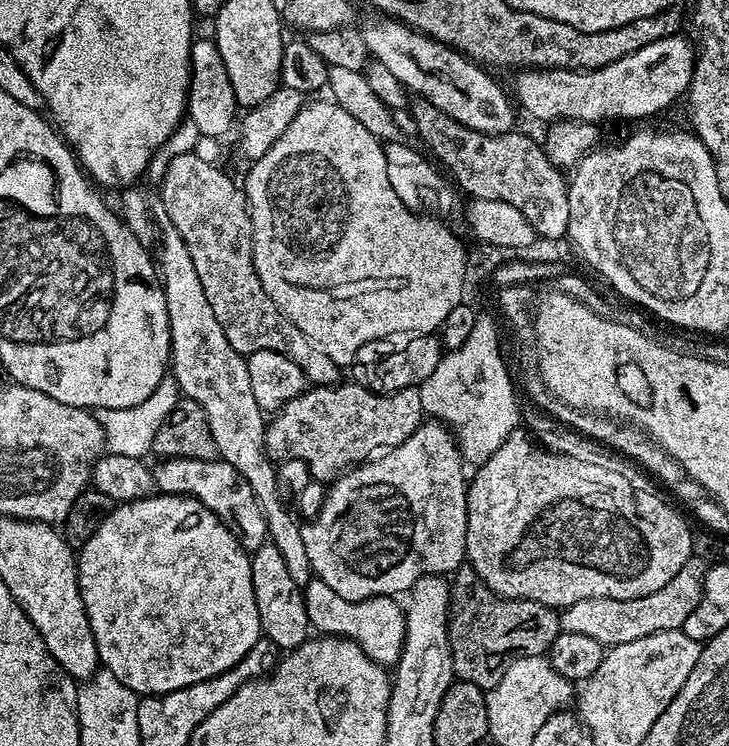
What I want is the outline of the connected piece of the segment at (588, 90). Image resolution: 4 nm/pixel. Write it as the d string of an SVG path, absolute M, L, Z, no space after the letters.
M677 34L674 36L667 36L666 38L662 38L658 42L650 42L650 46L642 46L642 50L638 50L634 54L626 54L626 58L618 58L618 62L610 62L610 66L602 66L601 68L586 68L583 70L577 70L574 68L526 68L526 69L517 71L515 73L515 76L516 76L516 96L517 96L517 97L515 96L515 99L518 101L518 104L519 104L518 99L520 99L521 106L524 107L525 110L528 111L529 114L532 115L534 119L546 120L545 122L569 121L569 120L583 120L585 122L601 122L600 120L616 120L616 119L618 119L618 120L640 120L640 121L636 121L636 122L644 122L644 121L647 121L647 120L644 120L647 118L647 116L652 116L655 114L655 112L660 112L663 110L663 108L670 107L671 104L674 103L675 100L679 98L679 96L681 99L681 97L683 97L685 95L685 93L687 93L688 86L689 86L689 84L692 83L692 72L696 68L696 57L697 57L697 55L698 55L698 52L697 52L697 49L694 47L693 41L691 44L691 42L688 41L686 37L684 37L684 34Z

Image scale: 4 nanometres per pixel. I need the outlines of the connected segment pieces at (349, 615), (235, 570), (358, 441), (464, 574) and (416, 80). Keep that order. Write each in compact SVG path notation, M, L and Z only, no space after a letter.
M312 578L302 588L308 623L317 633L331 636L345 636L355 644L361 644L364 651L385 666L395 666L404 649L406 622L404 608L396 605L391 596L375 596L369 600L347 600L342 594L334 594L326 582Z
M153 494L151 496L142 497L140 500L117 503L112 511L109 512L106 519L100 523L98 530L94 530L94 534L90 534L90 538L87 542L78 549L78 555L76 557L76 577L78 578L78 586L80 587L80 593L82 594L82 602L84 603L84 609L86 610L86 618L90 622L90 630L94 634L94 646L98 646L101 665L108 668L110 674L114 674L114 678L118 678L118 682L122 682L122 686L126 686L130 691L136 693L136 695L141 698L146 696L161 696L162 694L173 692L174 690L180 690L186 686L194 686L198 682L209 680L215 676L221 676L222 673L229 672L230 669L235 668L237 664L241 663L241 661L251 653L252 647L262 638L260 619L258 618L258 602L254 602L254 582L252 581L252 575L250 574L251 565L252 561L249 553L240 545L240 541L237 540L236 535L233 534L233 532L230 531L229 528L210 511L210 509L206 506L202 506L202 502L198 502L193 496Z
M341 382L309 387L298 398L277 408L266 427L272 436L284 432L288 452L292 452L292 462L308 460L313 477L332 478L381 450L397 448L414 434L425 416L419 388L385 394L371 392L363 384Z
M465 562L451 573L448 589L448 641L452 655L452 670L457 681L465 680L474 686L490 689L502 678L502 674L520 656L544 656L548 647L561 631L560 612L534 600L511 600L497 596L478 578L471 564Z
M372 14L365 24L359 25L359 30L368 47L369 57L382 62L409 93L438 106L438 110L462 122L462 126L487 132L490 136L513 131L515 124L512 123L516 116L512 113L513 101L510 96L508 101L499 82L487 76L492 74L476 61L468 59L464 53L449 48L447 44L439 44L431 37L383 14Z

